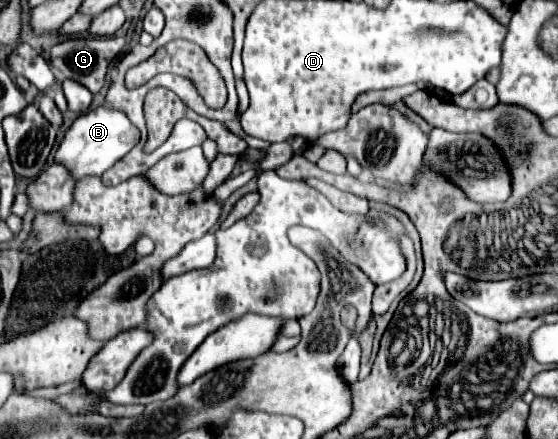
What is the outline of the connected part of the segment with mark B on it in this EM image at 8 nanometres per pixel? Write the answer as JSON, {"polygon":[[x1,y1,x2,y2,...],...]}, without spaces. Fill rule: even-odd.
{"polygon":[[97,107,93,111,79,115,67,129,55,153,55,163,65,165,65,169,69,169,75,181,81,177,99,177,105,173,105,169,117,163,125,153,129,153,129,149,137,141,139,141,139,129,127,119,125,113,107,107]]}

